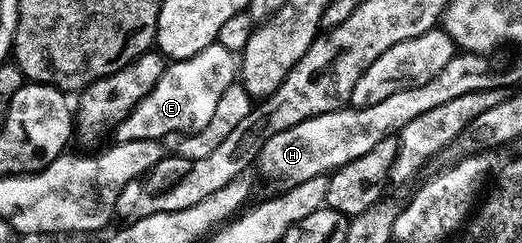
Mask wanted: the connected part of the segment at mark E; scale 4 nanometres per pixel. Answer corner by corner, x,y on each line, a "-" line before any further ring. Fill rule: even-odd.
217,44
196,52
196,56
191,58
171,61
152,88
152,92
148,92
148,96
144,96
144,100
136,103
134,110
117,125
117,141
127,142
128,140
148,140
149,138
160,140
168,133
188,135
203,129
216,109
214,100
220,100
220,98
216,98
216,94
220,90
218,84
222,84
224,87
224,84
228,84
228,78
237,79
238,77
239,59
236,54
-
192,72
198,72
198,74
208,72
208,78
200,78
202,82
206,80
208,94
206,94
206,98
200,98
200,106
198,108
194,106
194,110
192,110
192,80
198,80
198,76
194,78
-
210,72
218,72
220,76
214,78

